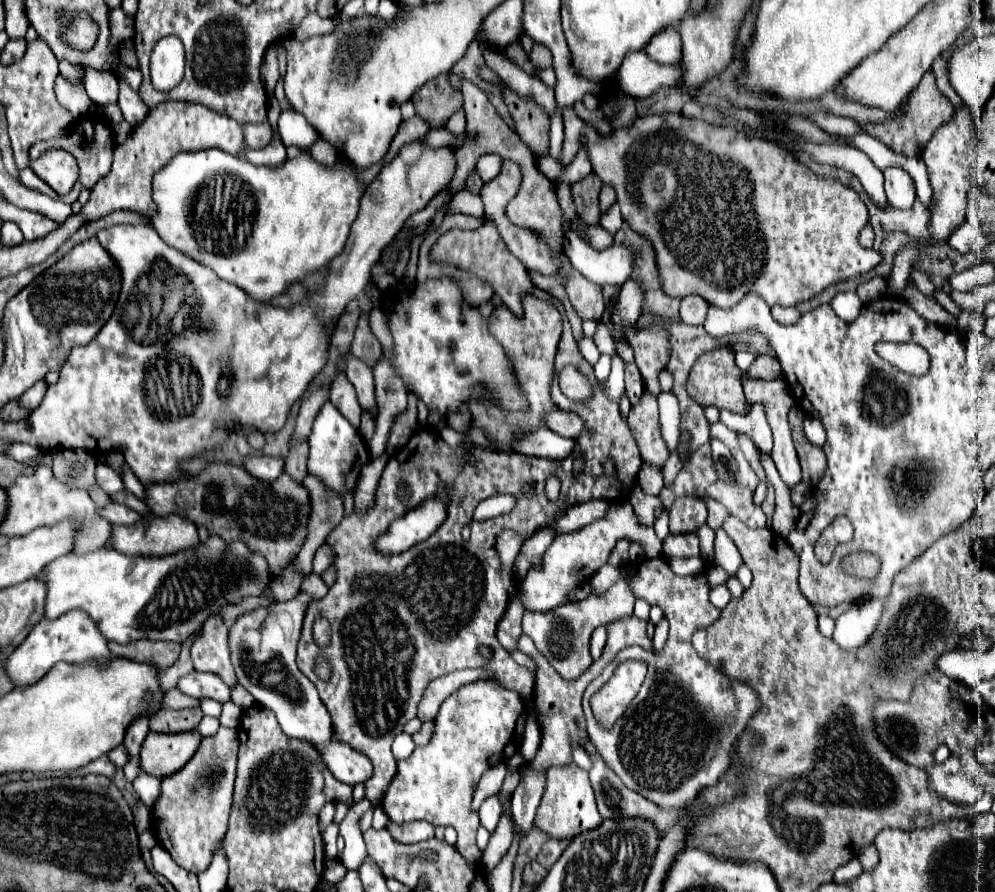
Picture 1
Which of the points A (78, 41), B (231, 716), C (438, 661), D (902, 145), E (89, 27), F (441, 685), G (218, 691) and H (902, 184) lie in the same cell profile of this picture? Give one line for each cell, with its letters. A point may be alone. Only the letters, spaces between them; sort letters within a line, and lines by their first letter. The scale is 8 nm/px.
A E
B
C
D
F
G
H

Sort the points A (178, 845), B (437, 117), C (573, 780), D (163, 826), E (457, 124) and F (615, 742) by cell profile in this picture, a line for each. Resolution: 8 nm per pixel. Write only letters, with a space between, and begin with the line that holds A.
A D
B
C
E
F

